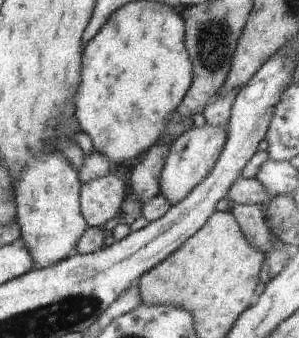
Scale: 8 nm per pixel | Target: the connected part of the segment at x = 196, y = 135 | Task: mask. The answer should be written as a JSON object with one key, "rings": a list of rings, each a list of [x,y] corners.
{"rings":[[[199,121],[187,132],[184,132],[172,142],[169,154],[165,158],[165,165],[160,175],[160,194],[171,202],[171,205],[181,202],[189,196],[189,192],[199,185],[199,182],[213,169],[229,138],[227,128],[216,128],[204,121]]]}

